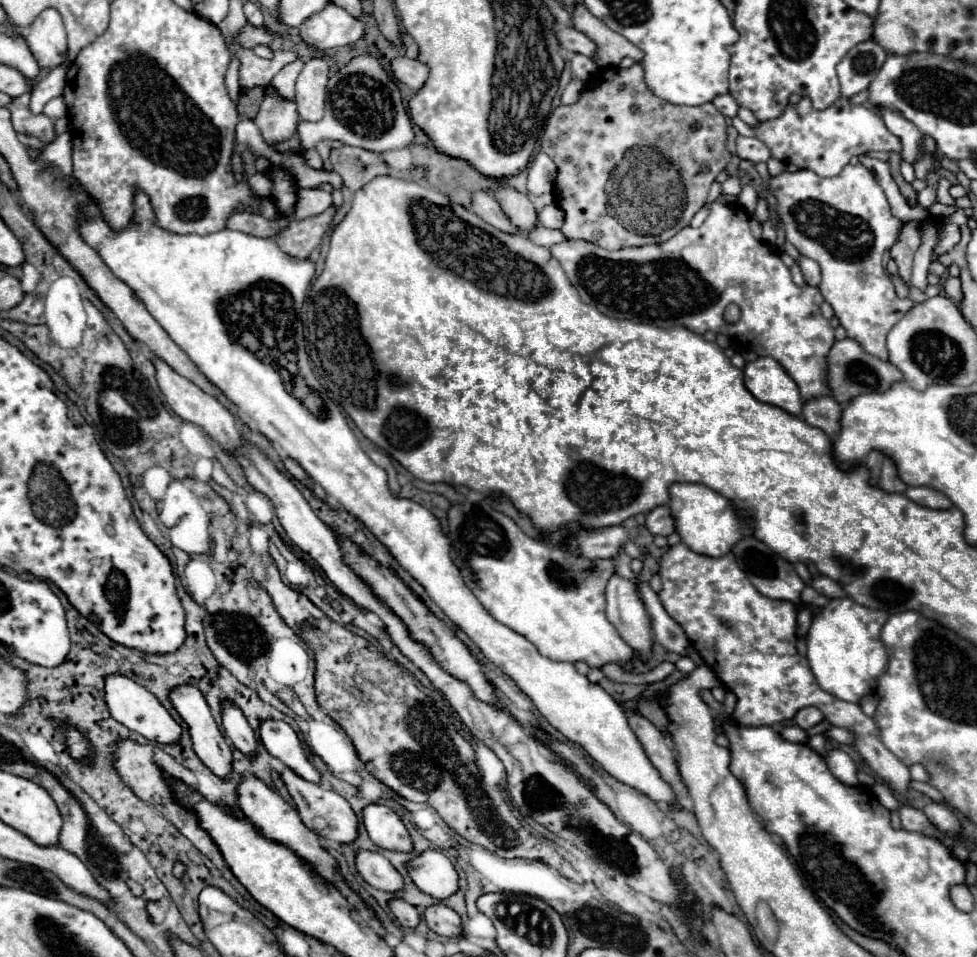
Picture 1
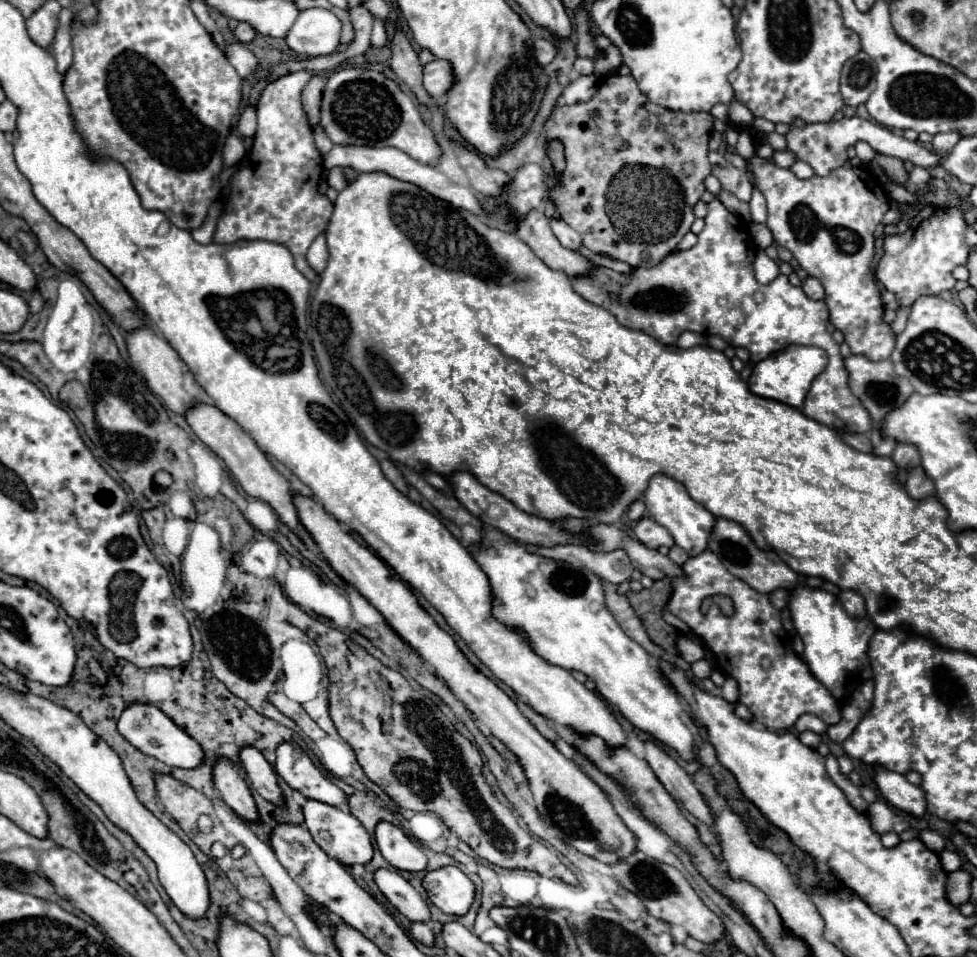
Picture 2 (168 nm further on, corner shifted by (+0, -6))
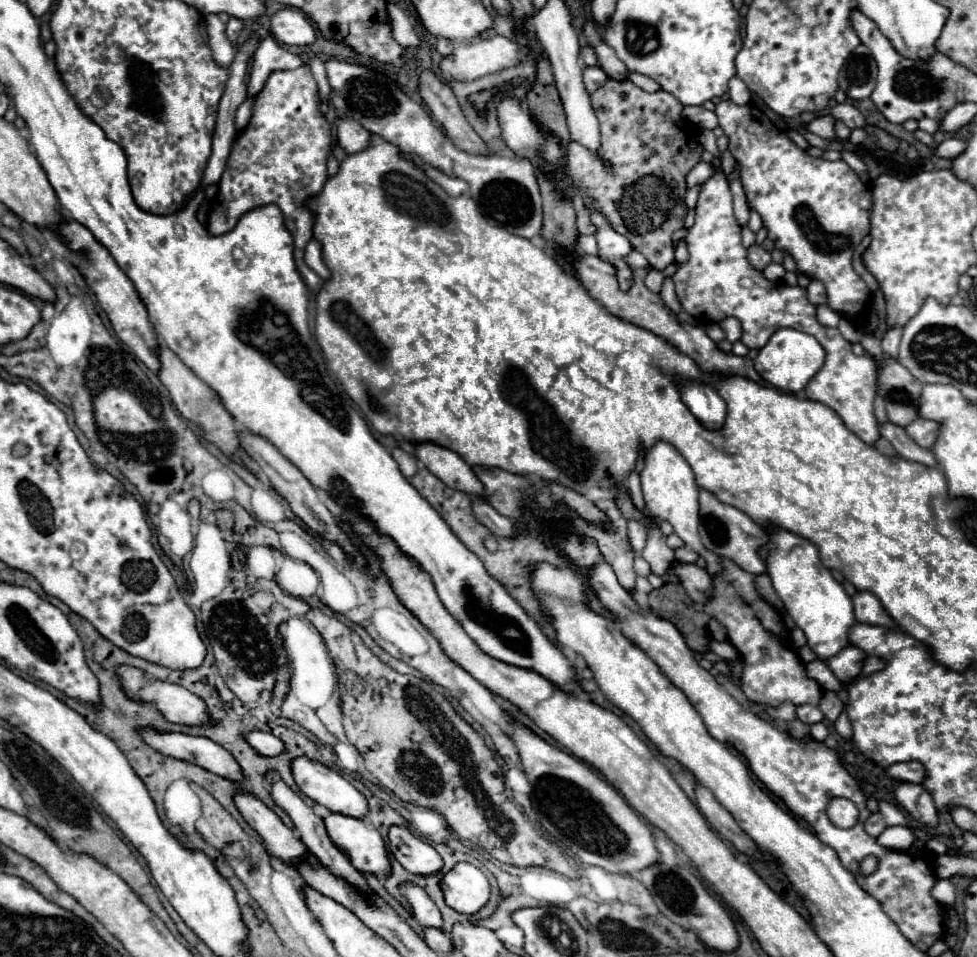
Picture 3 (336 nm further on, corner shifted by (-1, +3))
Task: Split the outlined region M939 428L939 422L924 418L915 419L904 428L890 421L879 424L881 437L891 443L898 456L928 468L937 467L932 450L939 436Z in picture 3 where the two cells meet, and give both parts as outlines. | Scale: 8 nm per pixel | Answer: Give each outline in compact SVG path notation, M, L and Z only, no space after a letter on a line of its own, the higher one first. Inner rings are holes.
M919 418L912 421L907 427L908 437L925 449L933 450L937 436L939 436L940 423L932 419Z
M887 421L879 424L879 432L881 437L891 443L892 448L895 448L901 458L920 463L928 468L937 467L935 454L932 450L916 445L915 441L908 437L905 428Z

